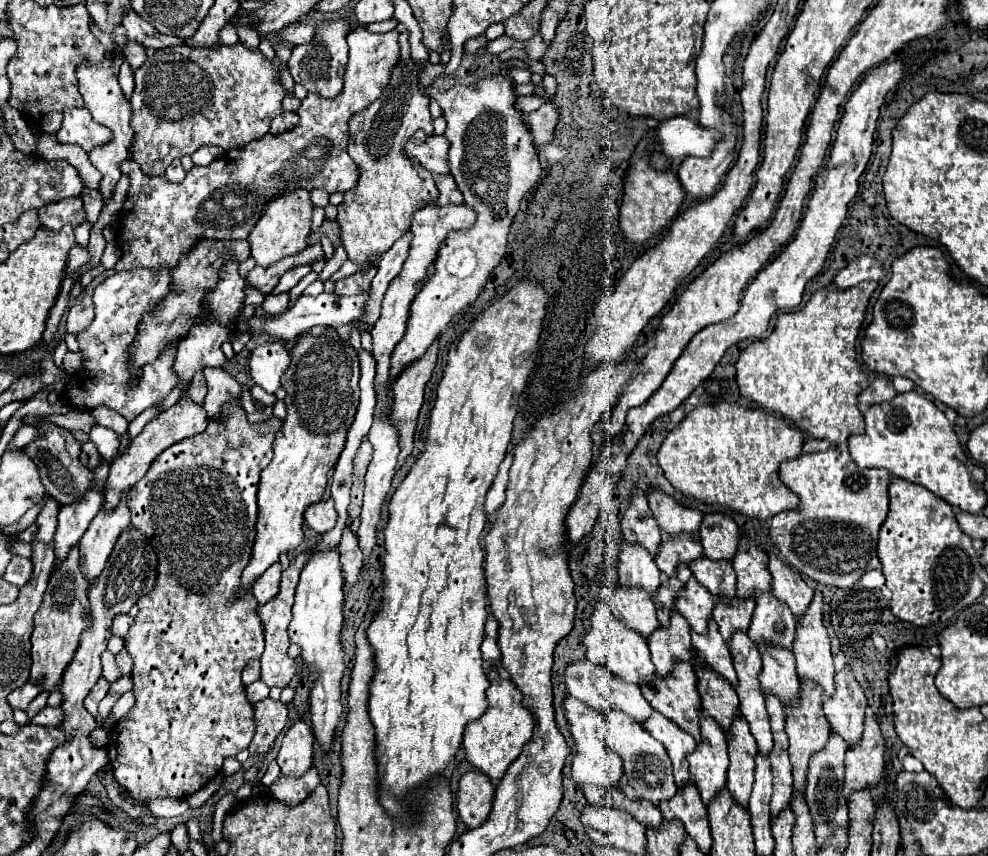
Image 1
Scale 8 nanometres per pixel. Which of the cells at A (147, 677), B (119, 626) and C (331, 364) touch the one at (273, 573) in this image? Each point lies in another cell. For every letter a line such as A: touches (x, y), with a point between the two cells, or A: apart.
A: touches (254, 598)
B: apart
C: touches (262, 574)

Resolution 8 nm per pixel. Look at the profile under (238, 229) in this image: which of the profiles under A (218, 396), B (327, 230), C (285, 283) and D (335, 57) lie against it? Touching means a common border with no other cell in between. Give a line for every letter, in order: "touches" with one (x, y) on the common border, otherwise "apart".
A: apart
B: apart
C: apart
D: touches (343, 75)

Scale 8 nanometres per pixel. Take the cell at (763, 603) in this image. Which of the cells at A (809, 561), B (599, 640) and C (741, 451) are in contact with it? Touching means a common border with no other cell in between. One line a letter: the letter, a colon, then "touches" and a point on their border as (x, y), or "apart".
A: apart
B: apart
C: apart

